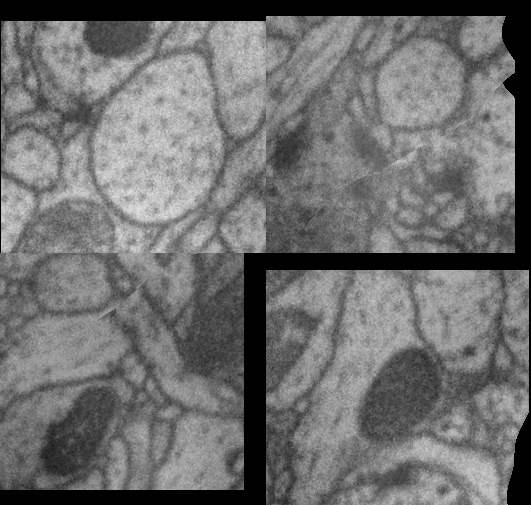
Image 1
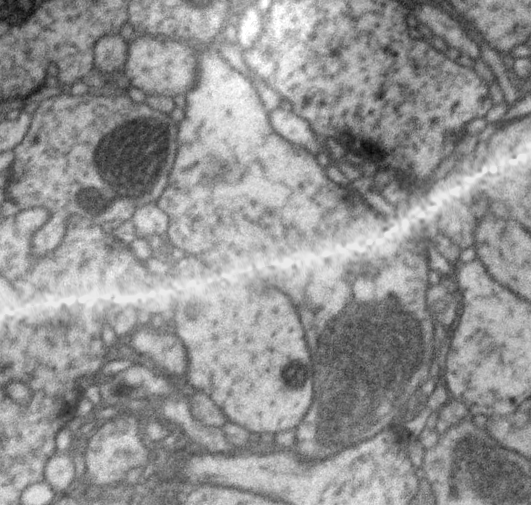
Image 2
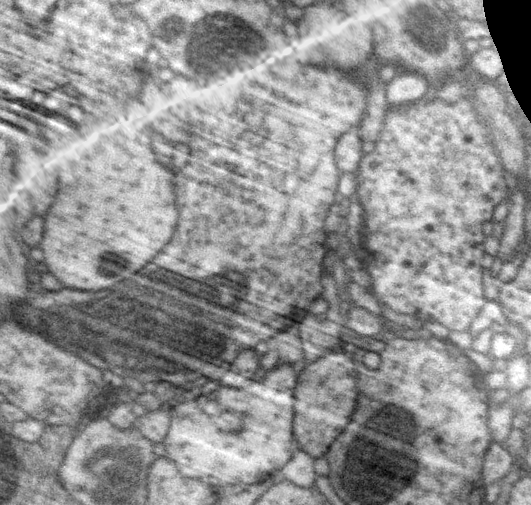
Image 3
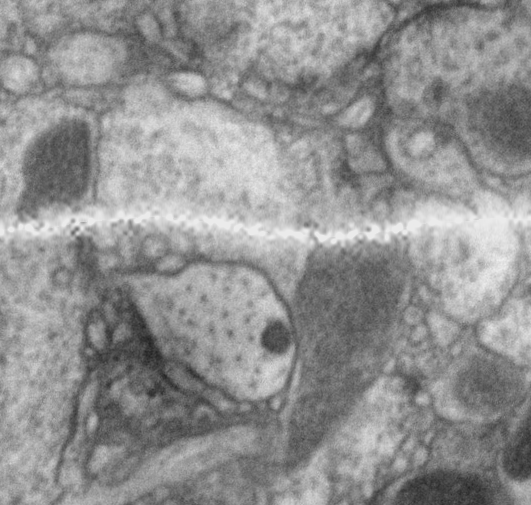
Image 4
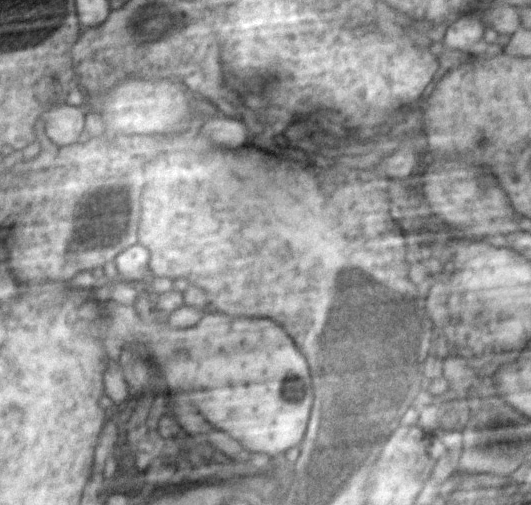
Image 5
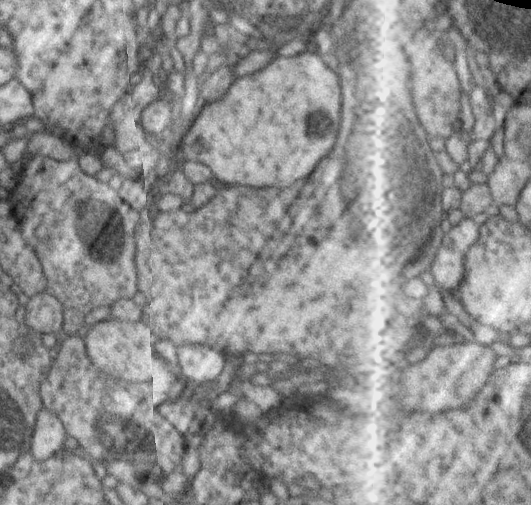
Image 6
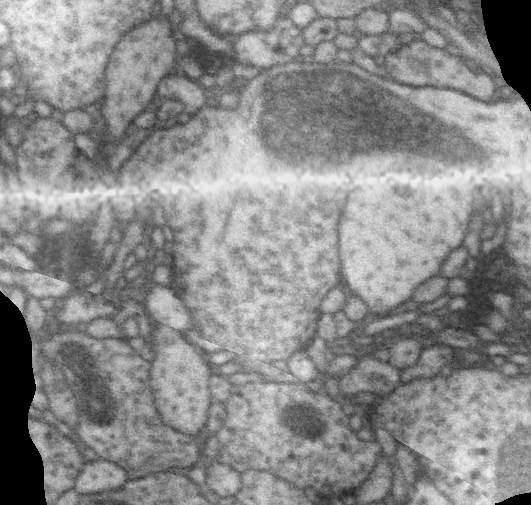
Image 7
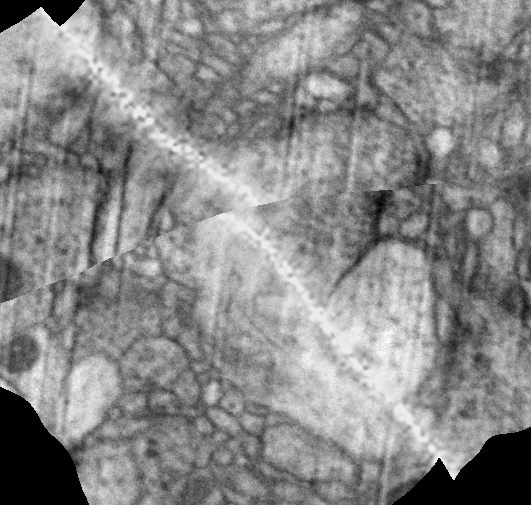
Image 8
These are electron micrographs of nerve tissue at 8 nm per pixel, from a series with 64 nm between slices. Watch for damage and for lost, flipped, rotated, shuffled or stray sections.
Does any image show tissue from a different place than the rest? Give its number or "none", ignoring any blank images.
1

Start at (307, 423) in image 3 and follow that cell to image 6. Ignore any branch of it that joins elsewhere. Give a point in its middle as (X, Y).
(450, 376)

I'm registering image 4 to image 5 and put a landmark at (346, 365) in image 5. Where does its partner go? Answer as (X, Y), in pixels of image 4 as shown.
(329, 313)

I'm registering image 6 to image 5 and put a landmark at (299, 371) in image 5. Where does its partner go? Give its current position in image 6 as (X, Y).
(322, 143)

